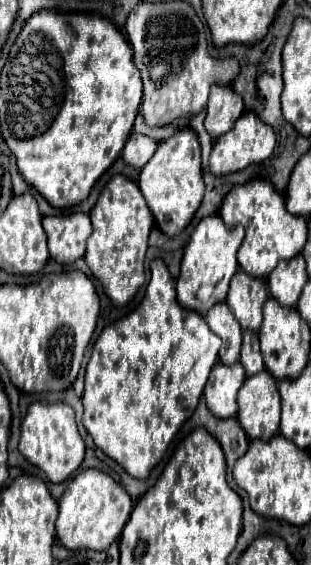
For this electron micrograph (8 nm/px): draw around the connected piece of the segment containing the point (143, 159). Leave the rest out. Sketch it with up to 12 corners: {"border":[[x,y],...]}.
{"border":[[129,136],[121,158],[133,168],[143,168],[155,154],[157,142]]}

